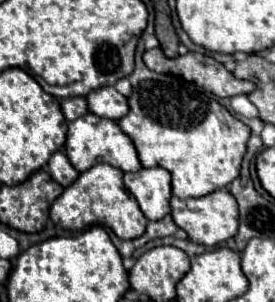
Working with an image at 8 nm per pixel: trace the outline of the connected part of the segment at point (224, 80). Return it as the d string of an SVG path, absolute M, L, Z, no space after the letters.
M153 48L143 54L143 62L153 72L183 76L187 82L195 82L197 86L213 92L219 98L249 94L251 90L255 90L253 82L237 80L229 70L225 70L221 62L199 52L187 52L185 56L167 58L161 48Z

